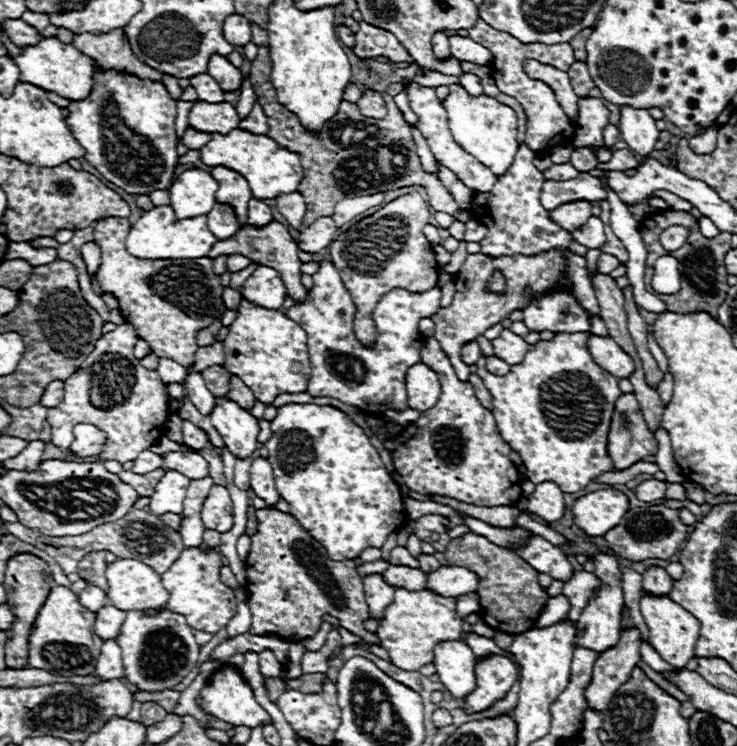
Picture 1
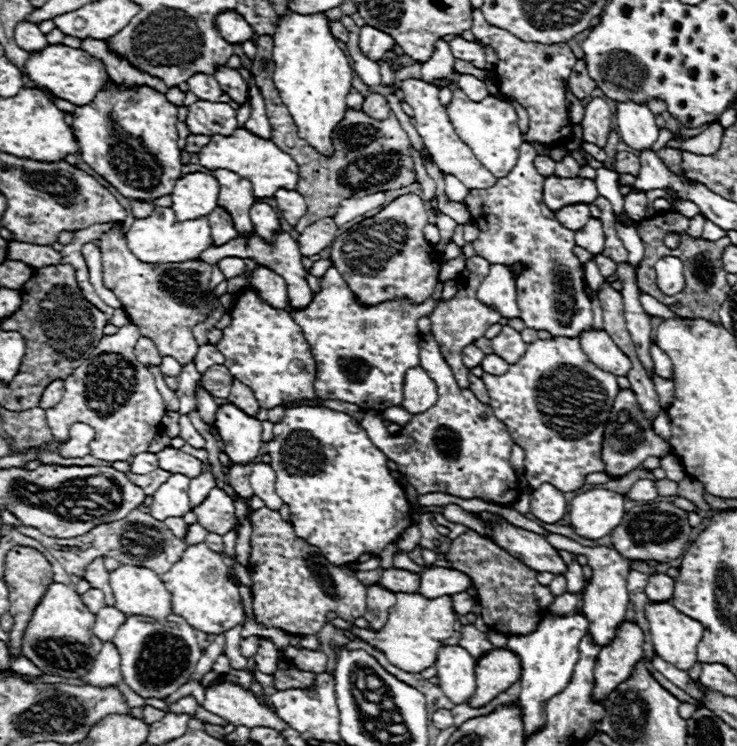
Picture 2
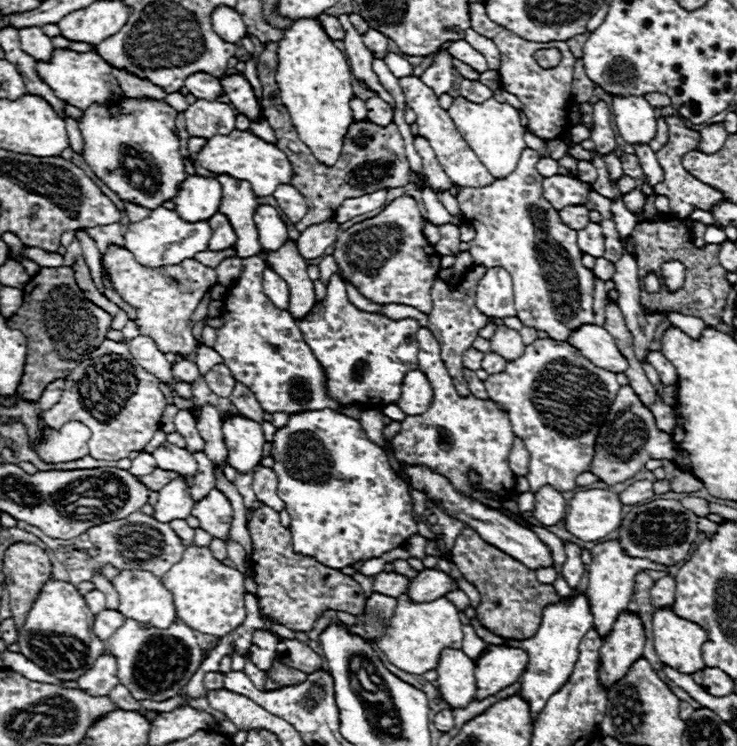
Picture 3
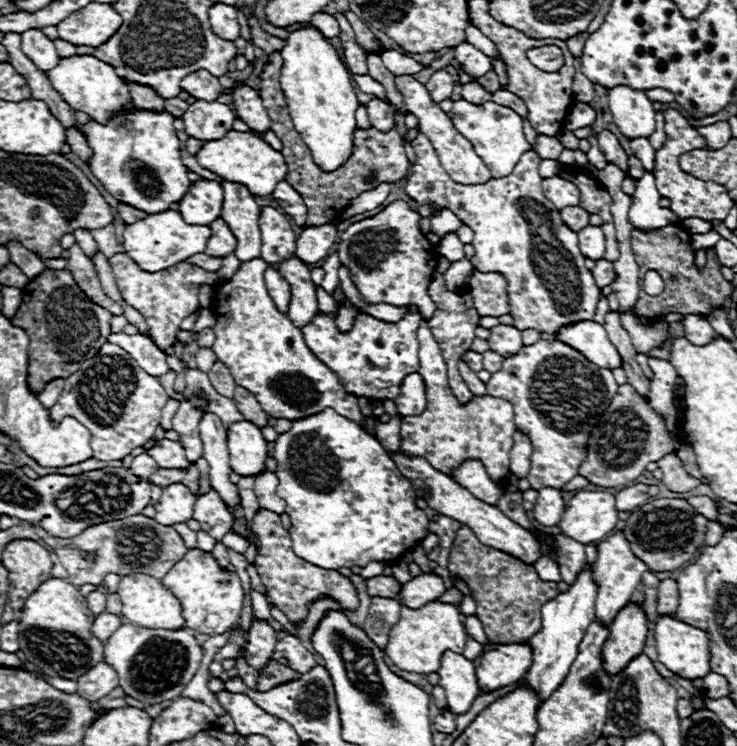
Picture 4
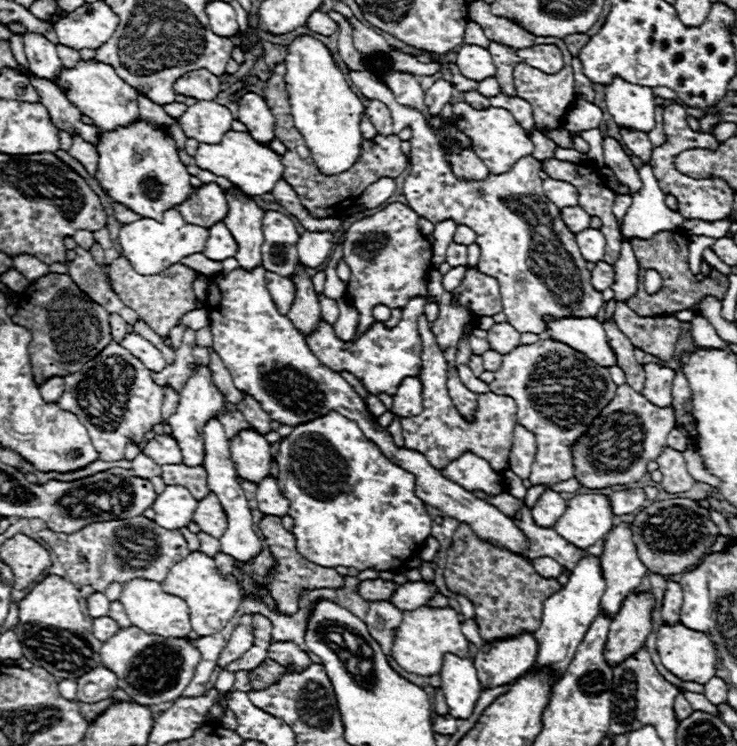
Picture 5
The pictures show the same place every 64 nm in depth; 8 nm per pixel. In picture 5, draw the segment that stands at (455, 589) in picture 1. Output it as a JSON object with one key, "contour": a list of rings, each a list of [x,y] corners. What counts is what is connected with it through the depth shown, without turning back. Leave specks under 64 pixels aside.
{"contour":[[[418,580],[418,582],[400,584],[390,600],[394,600],[394,604],[398,604],[398,608],[402,608],[402,612],[404,612],[404,610],[414,610],[420,606],[426,606],[434,594],[438,594],[438,588],[434,582]]]}

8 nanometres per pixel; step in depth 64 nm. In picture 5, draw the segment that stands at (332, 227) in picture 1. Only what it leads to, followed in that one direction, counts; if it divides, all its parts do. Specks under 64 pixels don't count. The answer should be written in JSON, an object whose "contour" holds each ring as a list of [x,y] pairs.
{"contour":[[[304,232],[298,238],[298,258],[308,268],[318,268],[328,260],[334,248],[332,232]]]}

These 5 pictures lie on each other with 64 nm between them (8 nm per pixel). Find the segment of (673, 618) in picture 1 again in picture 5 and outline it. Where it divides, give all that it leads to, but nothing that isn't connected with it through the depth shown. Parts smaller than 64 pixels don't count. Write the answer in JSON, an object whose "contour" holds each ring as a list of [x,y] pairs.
{"contour":[[[662,624],[658,630],[658,654],[662,664],[680,680],[684,682],[698,682],[698,684],[706,684],[706,680],[710,680],[710,676],[716,676],[716,650],[714,644],[710,642],[710,638],[702,632],[690,630],[684,624]]]}

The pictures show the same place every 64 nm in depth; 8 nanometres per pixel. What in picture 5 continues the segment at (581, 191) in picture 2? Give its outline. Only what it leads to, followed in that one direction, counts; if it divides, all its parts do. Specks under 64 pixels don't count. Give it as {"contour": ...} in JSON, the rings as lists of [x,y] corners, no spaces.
{"contour":[[[546,178],[544,180],[544,192],[546,196],[558,206],[558,208],[566,208],[566,206],[578,206],[578,192],[572,184],[564,182],[564,180],[554,180],[554,178]]]}

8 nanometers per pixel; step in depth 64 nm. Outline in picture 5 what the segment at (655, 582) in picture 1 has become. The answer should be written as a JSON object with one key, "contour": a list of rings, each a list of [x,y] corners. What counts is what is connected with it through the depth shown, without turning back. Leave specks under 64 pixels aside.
{"contour":[[[668,580],[666,592],[662,598],[662,620],[664,622],[680,622],[680,608],[682,608],[682,588],[678,582]]]}

